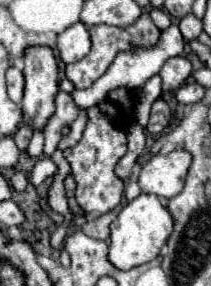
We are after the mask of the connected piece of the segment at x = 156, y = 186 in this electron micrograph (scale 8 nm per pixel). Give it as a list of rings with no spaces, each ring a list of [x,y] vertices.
[[[173,150],[167,156],[155,154],[139,172],[141,192],[155,194],[159,198],[173,198],[181,192],[187,170],[191,164],[191,154],[187,150]]]

